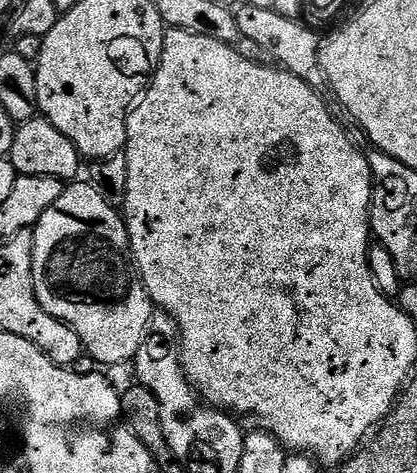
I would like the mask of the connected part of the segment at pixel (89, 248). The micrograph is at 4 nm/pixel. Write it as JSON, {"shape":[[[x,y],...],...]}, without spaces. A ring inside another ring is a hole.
{"shape":[[[70,183],[43,218],[39,218],[33,233],[33,281],[35,294],[56,320],[61,320],[79,334],[82,349],[102,366],[132,361],[145,340],[155,305],[149,299],[144,282],[135,271],[133,253],[129,247],[129,232],[122,213],[110,205],[92,183]]]}

